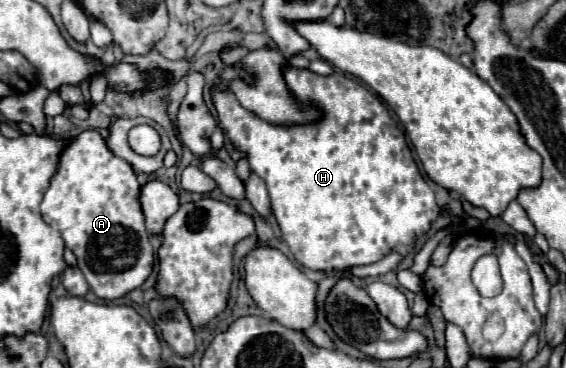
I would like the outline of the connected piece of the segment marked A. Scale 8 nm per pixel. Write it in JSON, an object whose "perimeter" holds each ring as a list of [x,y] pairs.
{"perimeter":[[[82,131],[62,151],[58,171],[40,203],[40,213],[50,227],[60,231],[66,247],[74,251],[78,269],[84,273],[96,297],[106,301],[120,299],[132,289],[138,289],[154,271],[154,251],[144,227],[144,213],[140,209],[140,183],[134,169],[108,151],[106,141],[98,131]]]}

